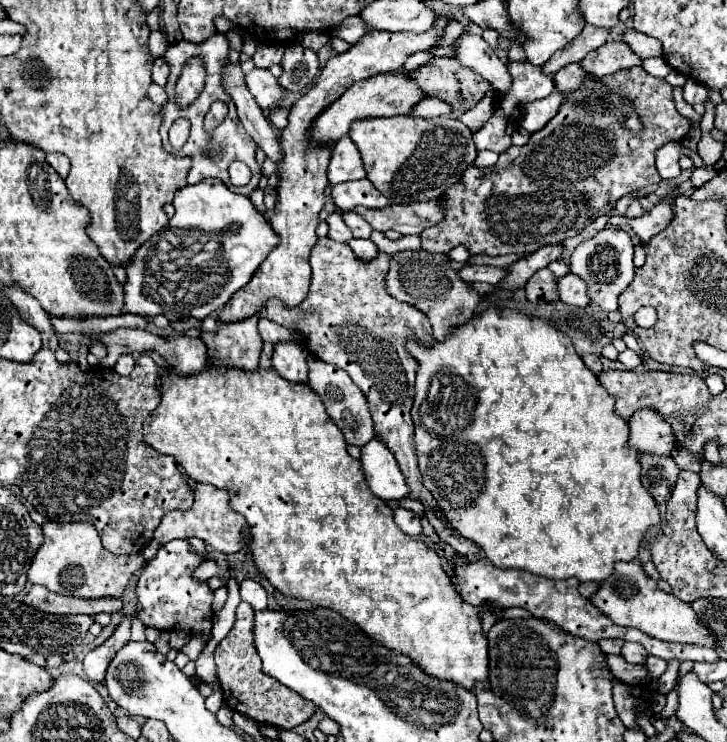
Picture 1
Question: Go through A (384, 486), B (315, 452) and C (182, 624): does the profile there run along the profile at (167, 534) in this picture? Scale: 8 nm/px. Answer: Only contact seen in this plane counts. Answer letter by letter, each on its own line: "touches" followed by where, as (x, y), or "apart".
A: apart
B: touches (229, 507)
C: touches (174, 539)

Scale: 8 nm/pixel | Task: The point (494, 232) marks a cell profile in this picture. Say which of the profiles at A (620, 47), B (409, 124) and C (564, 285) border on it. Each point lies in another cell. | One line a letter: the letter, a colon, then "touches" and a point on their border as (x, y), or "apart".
A: touches (621, 70)
B: touches (455, 182)
C: apart

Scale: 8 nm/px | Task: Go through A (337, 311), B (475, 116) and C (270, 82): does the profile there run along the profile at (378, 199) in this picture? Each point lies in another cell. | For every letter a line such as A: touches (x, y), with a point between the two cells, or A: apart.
A: apart
B: apart
C: apart

